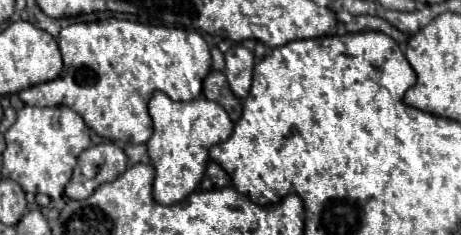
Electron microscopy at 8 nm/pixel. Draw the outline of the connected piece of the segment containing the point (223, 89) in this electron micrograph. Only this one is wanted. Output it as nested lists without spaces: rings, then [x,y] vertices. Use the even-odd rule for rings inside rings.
[[[211,72],[205,80],[203,80],[203,94],[207,100],[213,100],[213,102],[219,102],[229,118],[233,122],[237,122],[241,118],[241,100],[231,92],[231,88],[227,86],[227,78],[223,72]]]

